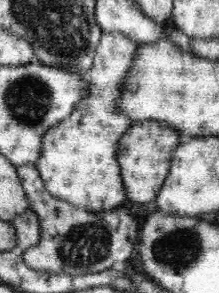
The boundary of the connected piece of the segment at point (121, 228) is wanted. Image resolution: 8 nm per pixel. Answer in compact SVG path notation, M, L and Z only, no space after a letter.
M21 165L17 174L23 191L26 191L28 209L37 215L41 228L38 242L22 255L25 264L35 271L69 275L87 275L127 266L140 229L137 214L132 213L127 205L105 213L90 212L53 197L35 166Z

